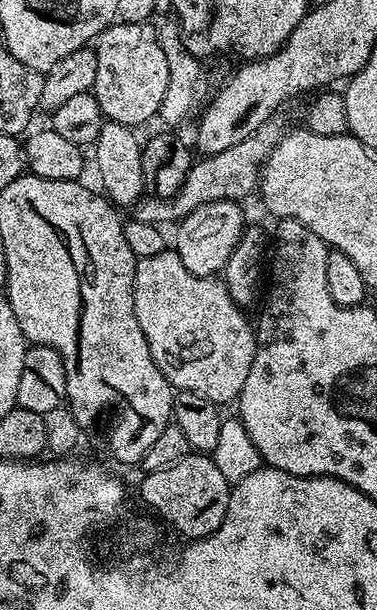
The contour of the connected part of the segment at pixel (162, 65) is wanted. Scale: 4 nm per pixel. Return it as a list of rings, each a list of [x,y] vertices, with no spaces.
[[[115,21],[109,27],[103,29],[93,44],[93,51],[96,53],[96,81],[92,94],[96,97],[96,101],[100,105],[103,116],[111,123],[123,123],[125,127],[141,128],[141,123],[146,123],[151,118],[157,116],[160,105],[164,101],[164,92],[168,89],[168,57],[164,57],[164,49],[160,49],[160,37],[158,36],[158,27],[153,22],[147,21],[144,23],[123,23]]]

